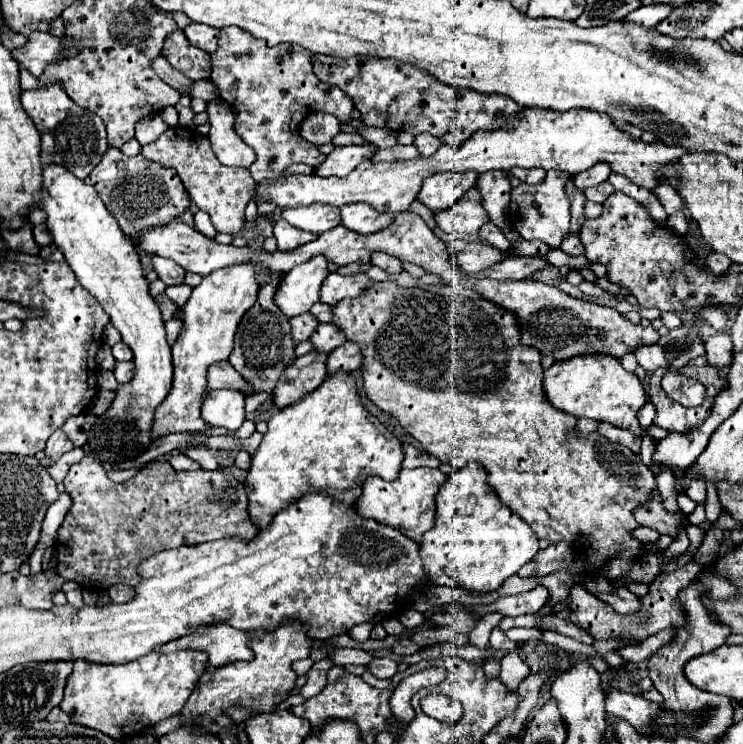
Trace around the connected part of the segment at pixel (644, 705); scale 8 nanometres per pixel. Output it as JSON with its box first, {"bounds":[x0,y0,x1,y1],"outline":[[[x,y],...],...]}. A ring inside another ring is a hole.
{"bounds":[606,691,662,727],"outline":[[[610,691],[606,695],[606,711],[638,727],[638,723],[646,723],[646,719],[654,719],[654,715],[662,711],[662,707],[658,703],[644,699],[642,695],[634,695],[626,691]]]}

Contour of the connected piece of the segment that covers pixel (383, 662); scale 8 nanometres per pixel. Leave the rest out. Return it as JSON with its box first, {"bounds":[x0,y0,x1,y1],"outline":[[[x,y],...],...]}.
{"bounds":[368,659,398,679],"outline":[[[372,659],[370,665],[368,665],[368,669],[370,669],[370,673],[372,673],[374,677],[378,677],[378,679],[390,679],[390,677],[396,675],[398,665],[396,665],[396,661],[392,661],[392,659]]]}

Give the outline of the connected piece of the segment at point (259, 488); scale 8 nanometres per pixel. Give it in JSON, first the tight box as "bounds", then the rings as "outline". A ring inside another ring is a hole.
{"bounds":[246,373,402,531],"outline":[[[334,373],[324,379],[324,383],[310,395],[306,395],[298,405],[278,411],[268,421],[268,433],[264,435],[258,453],[252,457],[252,467],[246,479],[246,493],[250,499],[248,513],[258,531],[264,531],[276,513],[286,509],[290,503],[298,501],[306,493],[328,491],[336,501],[346,507],[356,507],[362,495],[364,479],[376,475],[384,481],[394,481],[400,473],[402,463],[402,443],[384,429],[384,425],[372,417],[360,405],[358,389],[350,373]]]}

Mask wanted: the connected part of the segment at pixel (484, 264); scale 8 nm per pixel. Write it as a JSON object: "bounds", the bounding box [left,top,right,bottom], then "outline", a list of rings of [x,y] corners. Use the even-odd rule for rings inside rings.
{"bounds":[450,239,506,273],"outline":[[[454,239],[450,241],[450,251],[456,259],[456,263],[460,265],[460,269],[464,273],[478,273],[484,271],[488,267],[492,267],[494,263],[506,259],[506,251],[500,251],[492,245],[480,243],[480,241],[462,241],[462,239]]]}

